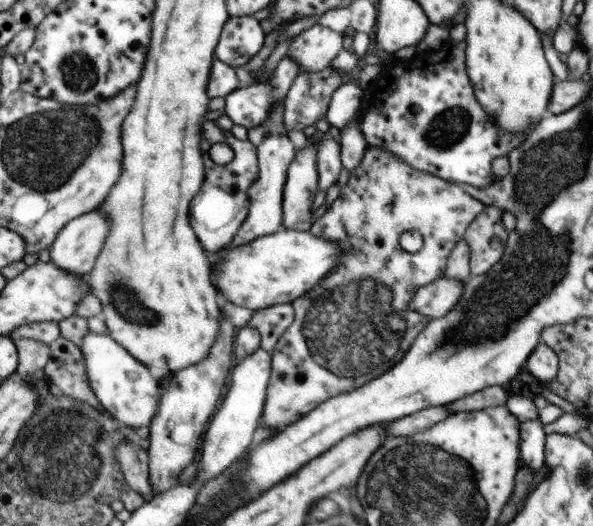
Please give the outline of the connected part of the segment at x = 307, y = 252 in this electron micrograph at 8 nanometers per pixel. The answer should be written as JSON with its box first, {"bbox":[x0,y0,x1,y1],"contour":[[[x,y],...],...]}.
{"bbox":[212,228,344,313],"contour":[[[283,228],[276,235],[267,235],[240,249],[220,253],[220,259],[214,263],[216,269],[212,271],[216,273],[214,283],[224,295],[223,300],[261,313],[272,306],[292,304],[306,295],[336,270],[342,257],[344,248],[338,243],[320,239],[311,231]]]}

